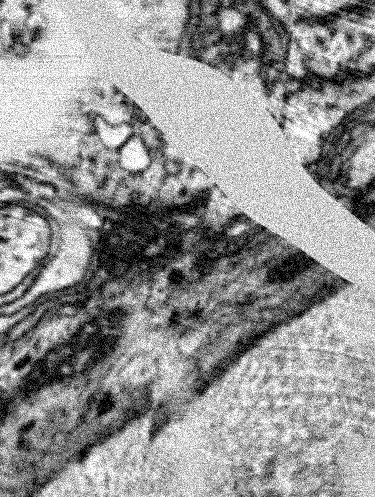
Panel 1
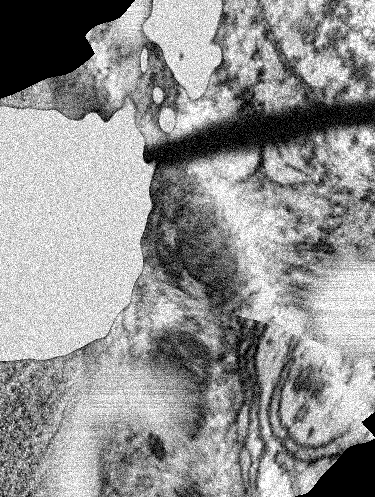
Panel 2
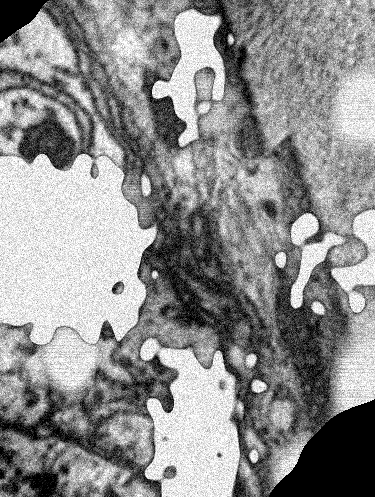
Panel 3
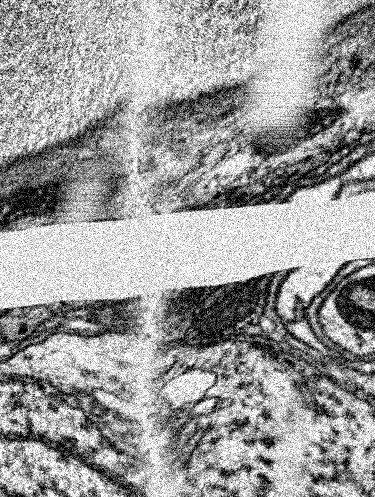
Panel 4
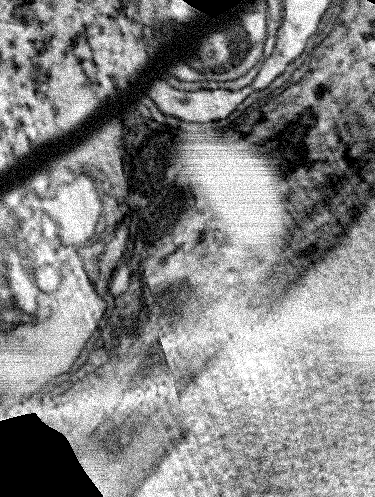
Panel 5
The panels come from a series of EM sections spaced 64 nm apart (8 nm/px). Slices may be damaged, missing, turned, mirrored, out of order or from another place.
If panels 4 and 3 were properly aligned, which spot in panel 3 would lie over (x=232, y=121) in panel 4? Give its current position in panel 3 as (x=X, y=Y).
(x=225, y=139)

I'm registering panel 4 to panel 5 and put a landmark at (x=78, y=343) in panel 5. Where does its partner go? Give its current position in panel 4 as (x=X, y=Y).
(x=85, y=338)

